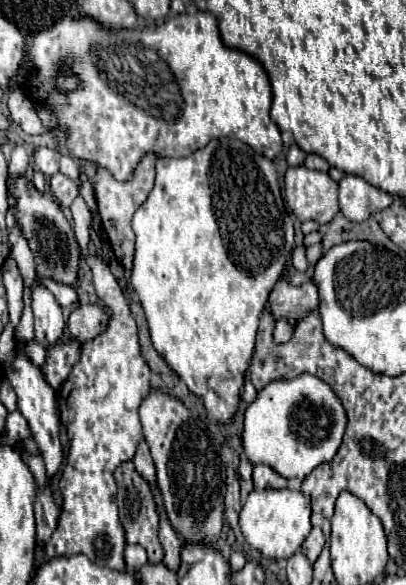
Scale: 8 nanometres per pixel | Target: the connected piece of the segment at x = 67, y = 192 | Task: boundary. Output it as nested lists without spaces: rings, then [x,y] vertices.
[[[56,173],[50,177],[50,191],[52,191],[54,199],[60,203],[60,207],[68,207],[78,195],[76,183],[62,173]]]

